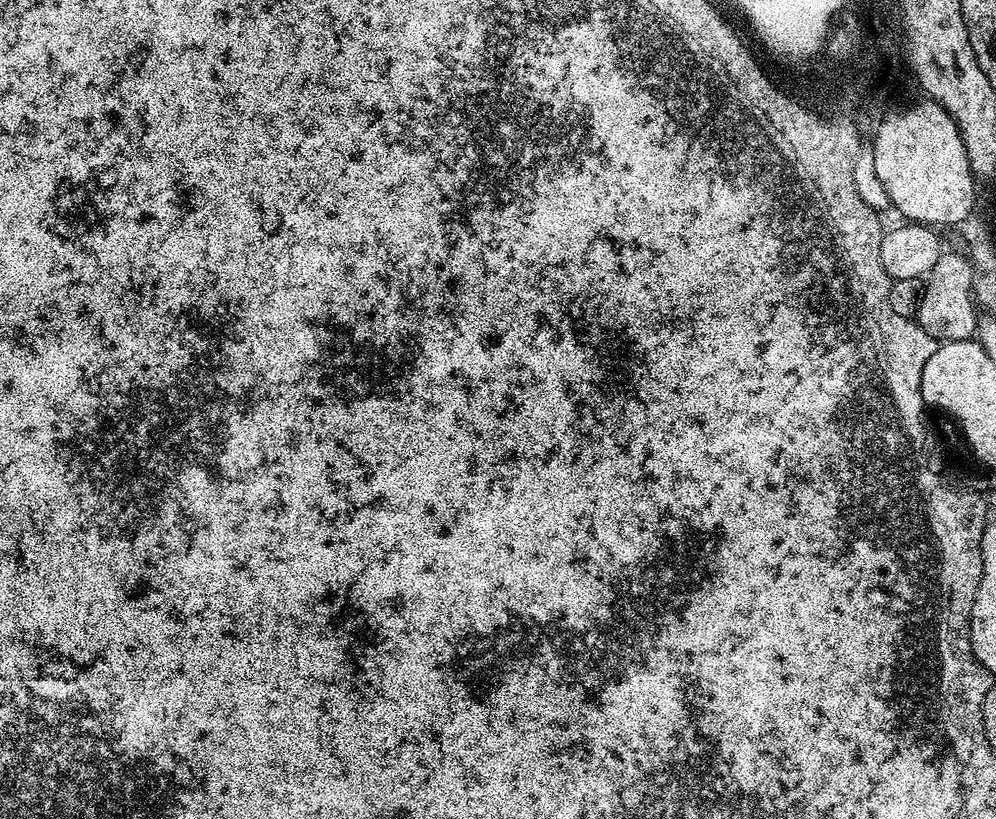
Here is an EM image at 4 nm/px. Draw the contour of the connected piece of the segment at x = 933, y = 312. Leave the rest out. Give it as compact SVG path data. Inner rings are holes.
M941 251L938 262L926 277L922 302L917 316L918 323L930 338L949 344L970 340L977 335L978 305L973 297L973 265L967 255Z

